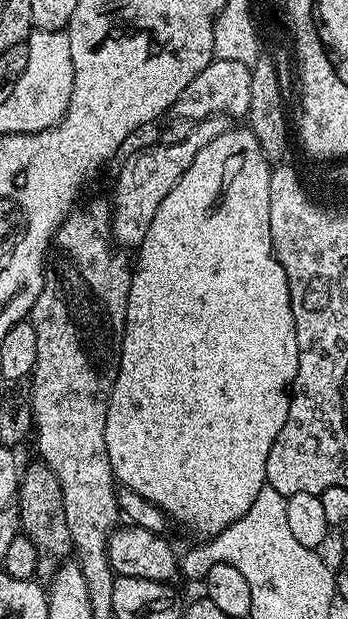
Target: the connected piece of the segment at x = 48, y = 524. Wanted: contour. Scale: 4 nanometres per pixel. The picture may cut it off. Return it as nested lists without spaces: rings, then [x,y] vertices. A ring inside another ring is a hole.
[[[45,463],[30,465],[21,470],[18,495],[16,498],[16,512],[20,522],[20,529],[25,536],[36,543],[38,556],[37,576],[49,579],[61,567],[62,562],[73,554],[74,544],[72,535],[68,531],[68,519],[64,519],[64,491],[60,491],[60,479]]]

